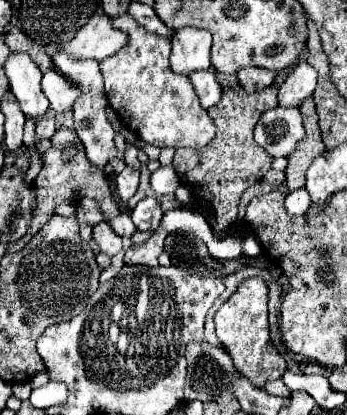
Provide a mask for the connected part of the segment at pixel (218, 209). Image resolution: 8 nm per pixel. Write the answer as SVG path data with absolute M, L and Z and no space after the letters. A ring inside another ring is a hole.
M270 85L256 93L248 93L242 87L224 89L216 107L208 109L208 115L212 117L216 125L216 137L204 149L178 149L174 155L172 165L180 177L180 183L196 199L202 199L208 203L212 211L210 227L214 237L218 239L224 239L226 229L236 221L240 195L248 187L258 183L264 177L264 173L270 169L272 157L264 153L260 145L256 145L252 137L252 129L266 109L272 109L278 105L276 95L278 95L276 85Z

